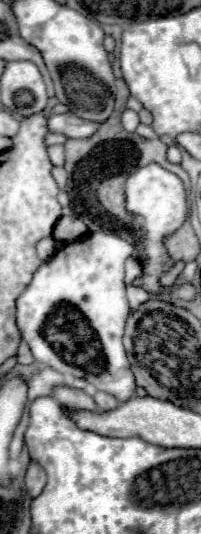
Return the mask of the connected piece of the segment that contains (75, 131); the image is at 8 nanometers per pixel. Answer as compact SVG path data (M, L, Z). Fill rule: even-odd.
M60 113L60 115L50 115L48 117L48 127L54 133L62 133L66 137L74 137L74 139L84 139L88 135L94 135L100 125L98 123L88 123L76 115L68 113Z

